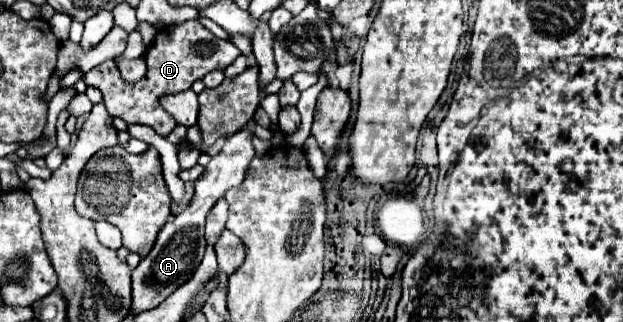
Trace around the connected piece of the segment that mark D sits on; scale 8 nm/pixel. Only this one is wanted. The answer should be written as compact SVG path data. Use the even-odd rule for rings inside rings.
M189 20L177 26L163 26L157 32L157 36L153 38L145 54L147 74L141 80L125 82L117 72L117 66L113 60L107 60L107 64L99 64L99 68L93 68L91 72L81 74L81 80L87 86L101 90L109 116L121 118L127 124L151 126L159 136L165 138L173 132L177 122L167 110L163 110L161 98L167 94L179 94L183 90L189 90L195 80L203 80L207 72L225 70L237 56L241 56L241 52L235 44L213 36L201 22Z

